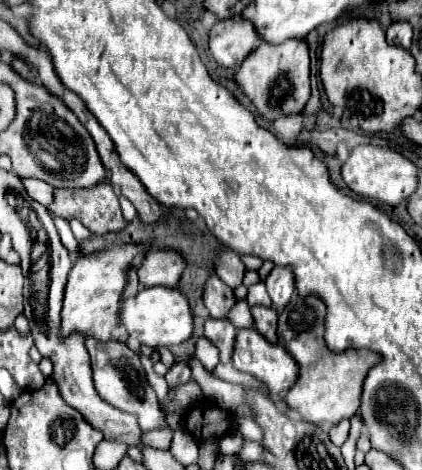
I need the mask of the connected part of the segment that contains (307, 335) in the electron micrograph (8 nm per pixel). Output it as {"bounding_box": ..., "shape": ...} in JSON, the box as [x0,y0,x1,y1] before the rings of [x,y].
{"bounding_box":[277,293,377,423],"shape":[[[297,293],[291,303],[279,315],[277,337],[279,343],[287,349],[287,353],[297,361],[299,375],[295,385],[283,397],[287,411],[297,413],[305,423],[339,423],[343,419],[351,419],[361,405],[361,387],[367,371],[377,363],[377,353],[367,349],[345,351],[345,353],[329,353],[325,343],[321,341],[325,305],[315,297],[301,299]]]}

